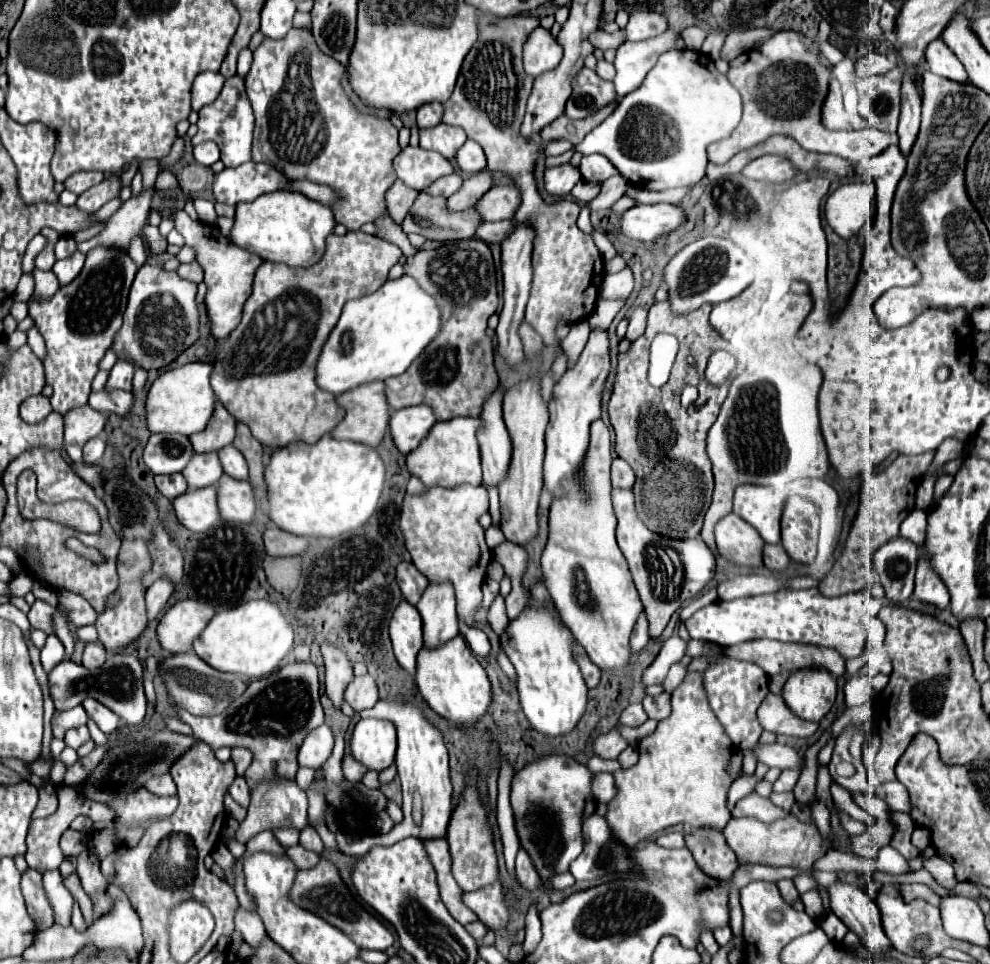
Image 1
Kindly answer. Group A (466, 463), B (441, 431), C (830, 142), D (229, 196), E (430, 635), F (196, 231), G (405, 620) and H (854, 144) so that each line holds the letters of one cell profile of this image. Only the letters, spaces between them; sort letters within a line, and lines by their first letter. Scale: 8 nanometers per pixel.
A B
C H
D
E
F
G

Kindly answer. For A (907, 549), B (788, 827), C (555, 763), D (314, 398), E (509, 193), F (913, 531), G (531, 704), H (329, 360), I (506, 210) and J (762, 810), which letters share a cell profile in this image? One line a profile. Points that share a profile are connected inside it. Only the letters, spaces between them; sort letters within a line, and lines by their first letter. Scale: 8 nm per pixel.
A
B
C
D
E I
F
G
H
J

